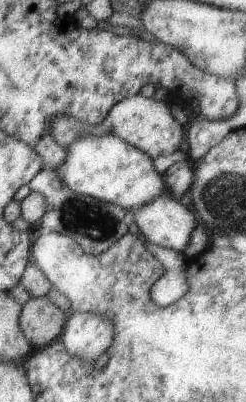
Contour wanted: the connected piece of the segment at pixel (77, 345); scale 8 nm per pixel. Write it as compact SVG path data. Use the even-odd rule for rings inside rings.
M76 313L66 318L59 340L69 355L77 359L97 360L113 343L113 321L97 313Z

